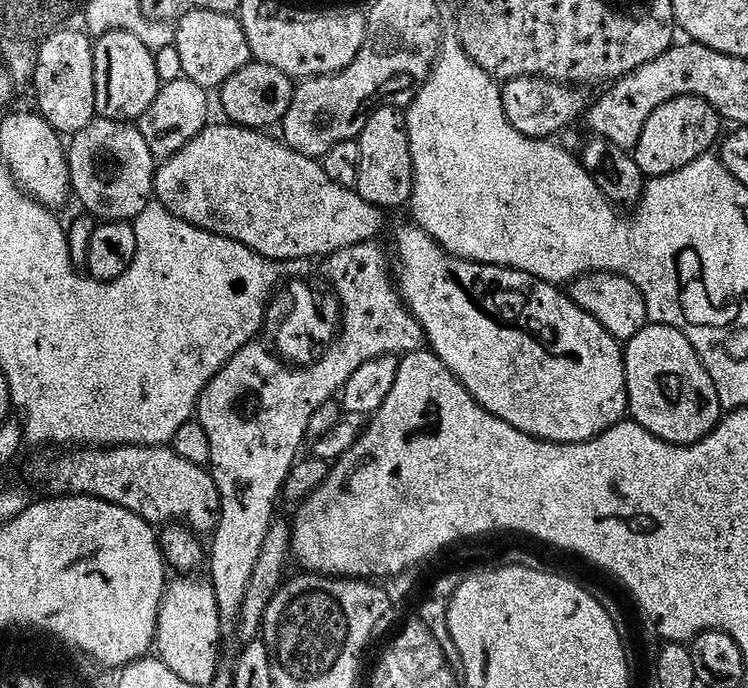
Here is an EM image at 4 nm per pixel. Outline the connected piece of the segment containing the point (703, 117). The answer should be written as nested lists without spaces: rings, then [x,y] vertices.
[[[697,96],[672,99],[650,116],[633,156],[646,178],[668,176],[709,153],[712,144],[716,144],[721,137],[720,124],[722,125],[722,117],[704,99]]]

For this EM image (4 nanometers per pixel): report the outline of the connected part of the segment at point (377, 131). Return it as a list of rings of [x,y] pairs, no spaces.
[[[380,108],[366,122],[359,136],[362,146],[362,170],[355,191],[376,208],[400,208],[411,205],[414,190],[414,166],[410,154],[410,138],[405,113],[398,108]]]

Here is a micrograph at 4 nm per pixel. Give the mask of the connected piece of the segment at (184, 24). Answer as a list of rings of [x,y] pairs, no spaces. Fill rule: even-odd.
[[[201,8],[185,11],[179,17],[174,28],[174,47],[182,60],[183,75],[209,90],[219,89],[231,76],[238,74],[238,70],[253,63],[239,19],[235,15],[214,14]]]

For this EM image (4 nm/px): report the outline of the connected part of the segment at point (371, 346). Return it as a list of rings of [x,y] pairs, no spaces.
[[[369,242],[350,246],[323,261],[324,272],[332,283],[331,291],[340,301],[342,323],[332,347],[321,360],[307,366],[289,366],[281,362],[271,349],[266,350],[260,342],[250,342],[240,348],[236,357],[209,382],[200,395],[196,420],[205,428],[206,438],[210,438],[210,471],[218,486],[221,510],[220,521],[211,537],[210,583],[216,591],[220,627],[225,633],[237,631],[242,604],[246,602],[246,590],[250,587],[254,566],[258,566],[258,554],[262,554],[262,546],[266,546],[266,534],[270,534],[274,523],[272,515],[276,512],[276,499],[280,491],[285,491],[288,475],[292,473],[301,455],[300,447],[304,440],[309,439],[310,418],[318,414],[320,407],[333,403],[343,393],[346,382],[350,382],[358,366],[374,358],[399,357],[401,354],[421,351],[425,347],[424,328],[412,316],[399,287],[394,283],[393,265],[392,268],[388,265],[388,256],[378,245]]]

